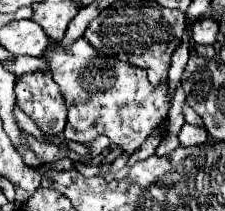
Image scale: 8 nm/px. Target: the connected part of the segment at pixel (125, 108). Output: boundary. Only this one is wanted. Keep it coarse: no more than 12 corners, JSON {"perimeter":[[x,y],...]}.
{"perimeter":[[79,38],[43,58],[63,134],[131,154],[167,118],[167,82]]}

